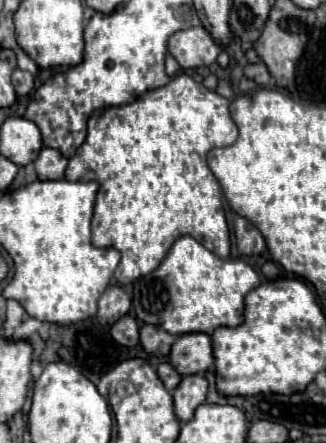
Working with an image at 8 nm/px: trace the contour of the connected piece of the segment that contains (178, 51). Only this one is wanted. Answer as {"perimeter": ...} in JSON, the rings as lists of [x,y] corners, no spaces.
{"perimeter":[[[198,26],[172,34],[168,40],[168,52],[186,70],[214,64],[222,52],[222,46],[208,34],[204,26]]]}

